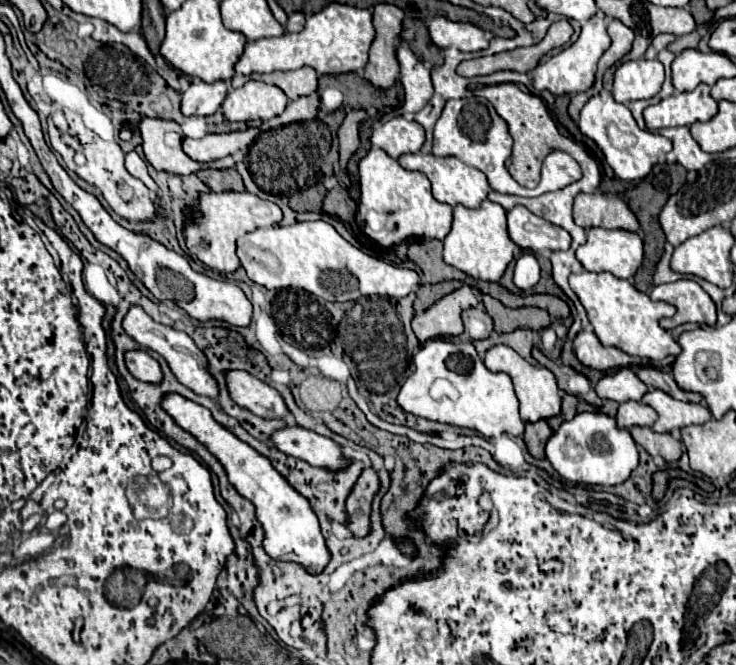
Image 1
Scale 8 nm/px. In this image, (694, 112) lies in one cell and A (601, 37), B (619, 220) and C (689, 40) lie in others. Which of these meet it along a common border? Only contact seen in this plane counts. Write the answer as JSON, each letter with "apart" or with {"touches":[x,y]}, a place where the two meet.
{"A":"apart","B":"apart","C":"apart"}

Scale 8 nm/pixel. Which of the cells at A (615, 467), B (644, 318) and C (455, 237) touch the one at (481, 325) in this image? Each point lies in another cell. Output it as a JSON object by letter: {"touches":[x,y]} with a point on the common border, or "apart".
{"A":"apart","B":"apart","C":"apart"}

